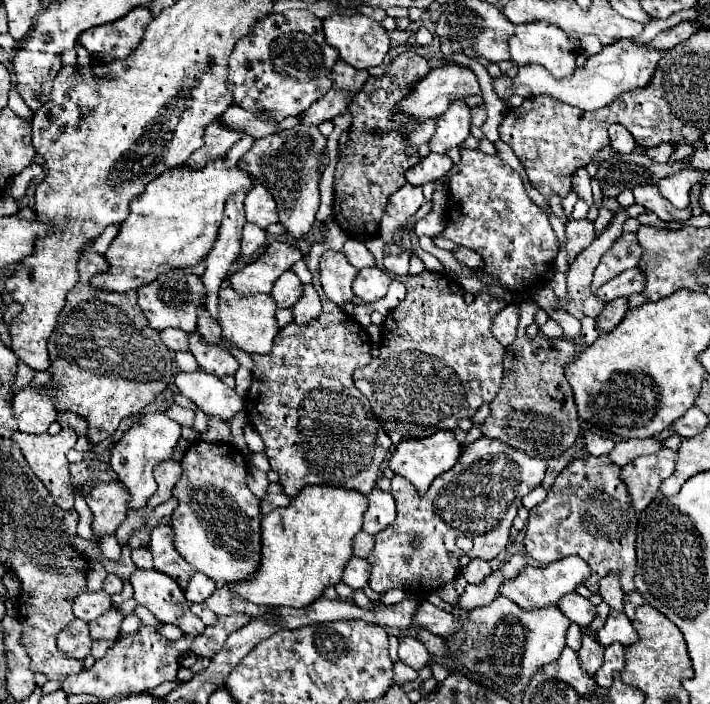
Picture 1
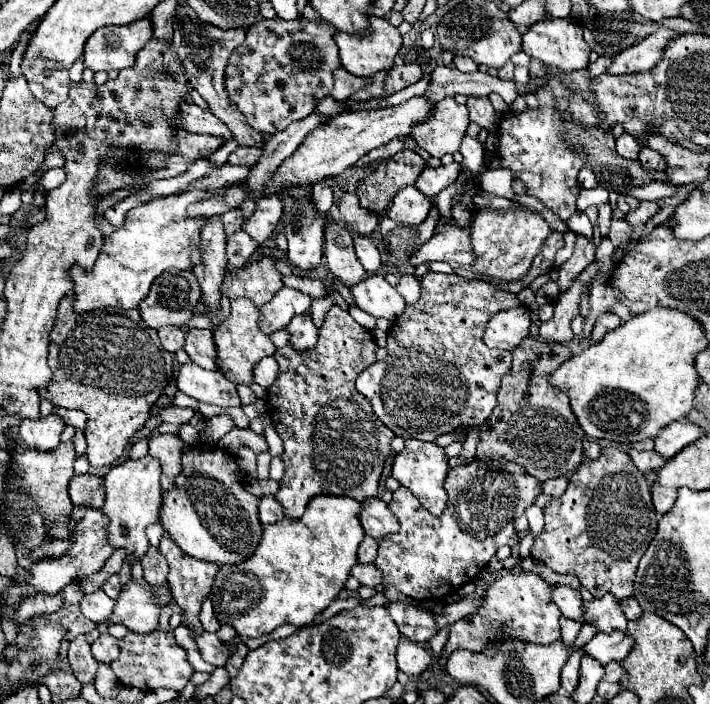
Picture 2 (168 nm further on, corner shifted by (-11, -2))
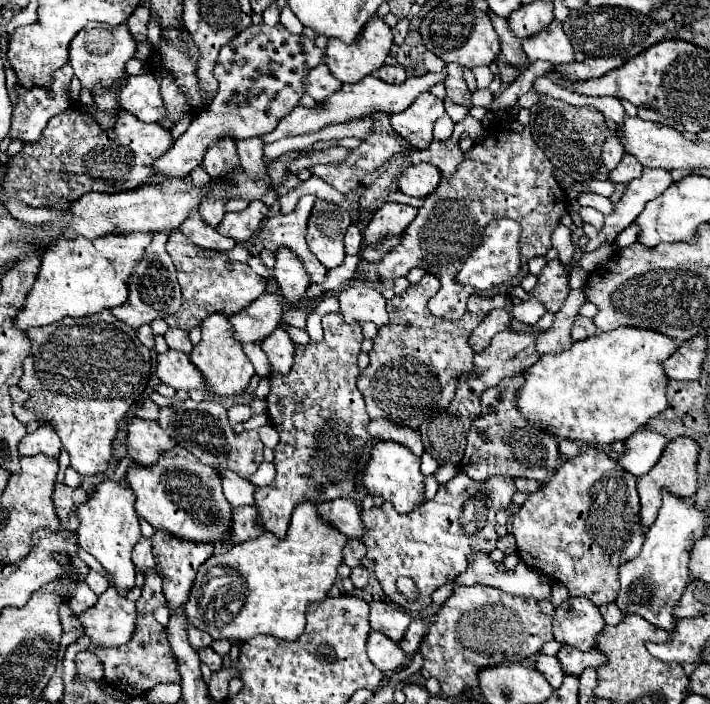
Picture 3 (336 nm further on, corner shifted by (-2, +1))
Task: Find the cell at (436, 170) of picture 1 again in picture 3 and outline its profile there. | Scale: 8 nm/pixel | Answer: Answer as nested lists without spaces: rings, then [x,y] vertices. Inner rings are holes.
[[[420,163],[420,165],[410,165],[408,169],[404,169],[404,173],[398,179],[398,189],[404,195],[410,197],[420,197],[424,199],[426,195],[430,195],[438,183],[440,183],[440,171],[438,167],[430,165],[430,163]]]

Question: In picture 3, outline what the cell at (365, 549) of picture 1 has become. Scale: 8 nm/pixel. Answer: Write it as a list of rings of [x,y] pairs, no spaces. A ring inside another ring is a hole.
[[[348,539],[346,547],[344,547],[344,563],[348,567],[358,567],[360,561],[362,561],[362,557],[364,557],[364,553],[366,553],[366,547],[362,545],[362,541]]]

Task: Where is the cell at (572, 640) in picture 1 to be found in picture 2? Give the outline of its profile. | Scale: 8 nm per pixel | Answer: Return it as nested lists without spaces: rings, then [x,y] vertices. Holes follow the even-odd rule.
[[[561,616],[561,638],[563,638],[563,642],[565,642],[565,644],[573,646],[573,644],[575,644],[575,640],[577,640],[579,630],[581,630],[581,624],[579,624],[579,622],[569,620],[569,618]]]

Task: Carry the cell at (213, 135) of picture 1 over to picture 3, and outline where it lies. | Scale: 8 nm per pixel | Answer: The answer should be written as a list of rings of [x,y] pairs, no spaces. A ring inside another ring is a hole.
[[[68,107],[50,119],[40,141],[24,143],[22,151],[8,161],[4,193],[22,199],[30,207],[48,207],[50,203],[74,201],[86,191],[130,191],[140,187],[152,175],[152,161],[164,155],[170,147],[170,131],[158,123],[142,123],[134,115],[120,111],[114,127],[104,131],[88,113]],[[62,165],[66,165],[68,179],[62,179]]]

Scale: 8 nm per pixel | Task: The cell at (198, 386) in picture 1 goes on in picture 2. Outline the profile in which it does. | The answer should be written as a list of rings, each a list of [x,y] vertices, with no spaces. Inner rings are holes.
[[[185,364],[179,370],[177,386],[183,394],[205,404],[215,404],[219,408],[241,406],[235,384],[231,384],[223,372],[211,372],[199,368],[197,364]]]

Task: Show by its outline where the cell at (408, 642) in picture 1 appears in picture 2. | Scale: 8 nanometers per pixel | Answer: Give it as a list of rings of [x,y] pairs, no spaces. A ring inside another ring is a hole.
[[[401,636],[399,646],[397,646],[397,666],[401,672],[405,672],[409,676],[417,676],[417,674],[423,674],[431,666],[431,662],[433,662],[433,658],[431,658],[429,650],[425,650],[423,646]]]

